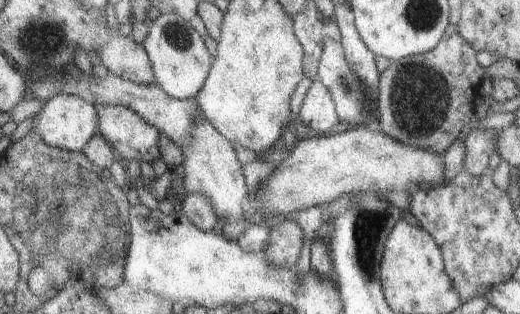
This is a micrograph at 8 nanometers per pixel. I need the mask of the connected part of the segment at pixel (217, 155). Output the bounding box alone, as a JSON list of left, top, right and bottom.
[26,71,250,225]

